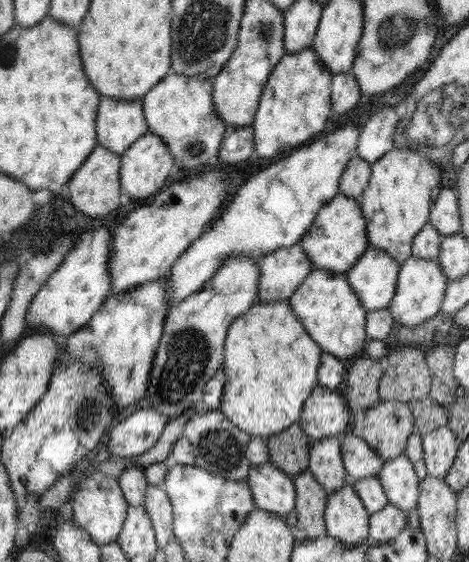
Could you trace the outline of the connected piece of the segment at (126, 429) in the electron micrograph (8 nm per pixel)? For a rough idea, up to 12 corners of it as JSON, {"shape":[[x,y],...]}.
{"shape":[[138,410],[108,430],[113,457],[156,444],[168,418]]}

